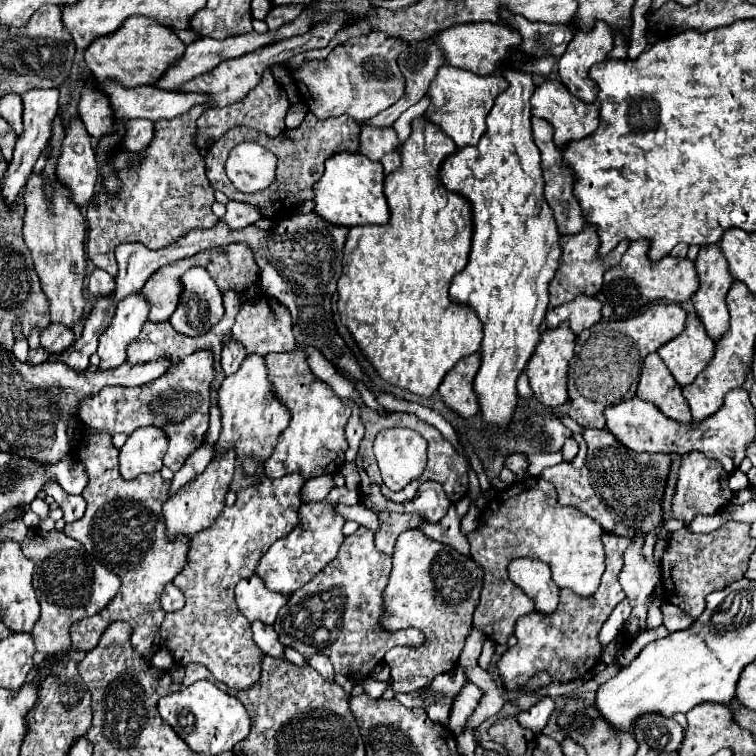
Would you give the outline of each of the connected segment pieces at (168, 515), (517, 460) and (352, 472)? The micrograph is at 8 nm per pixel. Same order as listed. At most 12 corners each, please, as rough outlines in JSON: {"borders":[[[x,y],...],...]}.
{"borders":[[[233,451],[163,505],[169,539],[193,539],[225,507]],[[509,455],[505,467],[515,475],[523,475],[529,467],[527,455]],[[345,463],[341,473],[347,489],[359,489],[355,463]]]}

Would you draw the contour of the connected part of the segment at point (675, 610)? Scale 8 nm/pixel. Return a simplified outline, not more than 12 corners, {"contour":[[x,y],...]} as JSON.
{"contour":[[663,605],[663,625],[669,631],[687,629],[689,619],[679,607]]}

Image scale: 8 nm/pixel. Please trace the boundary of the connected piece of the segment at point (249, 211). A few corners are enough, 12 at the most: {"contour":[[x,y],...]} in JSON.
{"contour":[[227,203],[223,221],[229,229],[245,229],[259,219],[247,203]]}

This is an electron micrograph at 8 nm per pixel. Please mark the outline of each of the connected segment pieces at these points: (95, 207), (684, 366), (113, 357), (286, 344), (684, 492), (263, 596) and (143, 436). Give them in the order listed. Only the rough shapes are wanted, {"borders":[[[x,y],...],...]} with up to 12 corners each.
{"borders":[[[195,121],[155,123],[121,195],[87,207],[87,255],[117,277],[115,249],[169,247],[211,229],[213,189]],[[695,313],[657,349],[679,387],[713,357],[715,343]],[[143,293],[115,301],[99,335],[101,369],[127,361],[127,345],[149,317]],[[245,303],[233,337],[247,355],[295,349],[289,309]],[[681,455],[671,513],[689,525],[733,499],[721,463]],[[253,577],[237,583],[235,601],[249,623],[273,625],[287,597]],[[161,427],[133,431],[119,451],[125,479],[163,467]]]}

